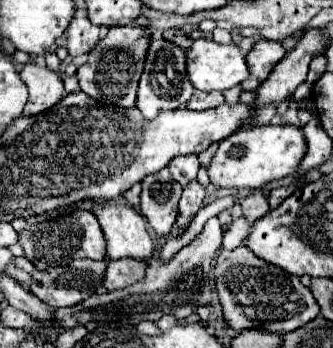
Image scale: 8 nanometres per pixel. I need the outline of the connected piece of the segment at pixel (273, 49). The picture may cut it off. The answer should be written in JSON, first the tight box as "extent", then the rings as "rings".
{"extent":[241,40,285,90],"rings":[[[261,40],[253,46],[253,50],[247,54],[249,64],[249,78],[241,84],[243,90],[255,90],[273,70],[273,66],[285,56],[285,48],[281,42],[275,40]]]}

